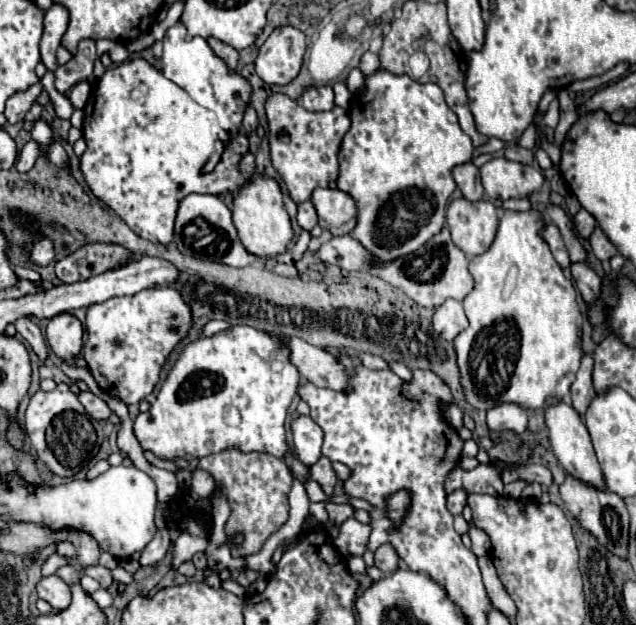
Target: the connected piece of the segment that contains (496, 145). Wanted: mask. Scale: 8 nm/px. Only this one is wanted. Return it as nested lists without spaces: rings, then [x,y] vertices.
[[[489,138],[488,142],[484,145],[475,148],[473,157],[477,157],[484,153],[493,153],[504,148],[504,142],[497,138]]]

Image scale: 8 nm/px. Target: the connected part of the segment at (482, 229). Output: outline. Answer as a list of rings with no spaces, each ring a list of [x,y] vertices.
[[[459,198],[453,200],[447,210],[447,224],[455,246],[459,246],[467,258],[473,258],[491,246],[497,232],[497,210],[489,200],[469,202]]]

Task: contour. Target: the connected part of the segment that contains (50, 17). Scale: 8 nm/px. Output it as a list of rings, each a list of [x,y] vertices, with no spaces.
[[[53,4],[45,12],[45,30],[41,38],[41,60],[47,70],[57,70],[55,50],[61,44],[61,38],[69,26],[69,10],[63,4]]]

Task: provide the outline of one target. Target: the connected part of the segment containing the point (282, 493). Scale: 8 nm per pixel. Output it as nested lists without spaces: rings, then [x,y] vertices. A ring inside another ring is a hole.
[[[225,450],[221,454],[211,454],[199,460],[199,470],[207,470],[217,484],[217,490],[227,498],[231,506],[231,516],[227,520],[227,534],[233,540],[235,536],[243,536],[239,544],[233,542],[231,554],[233,558],[245,558],[249,554],[257,554],[263,542],[277,532],[289,520],[289,502],[287,494],[291,490],[293,474],[285,462],[265,452],[241,454],[239,450]]]

